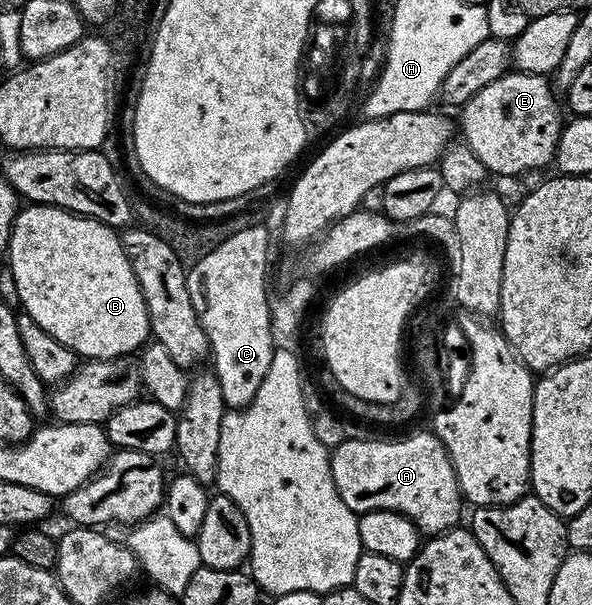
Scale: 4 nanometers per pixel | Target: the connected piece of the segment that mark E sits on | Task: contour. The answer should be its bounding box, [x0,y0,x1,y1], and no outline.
[461,69,561,176]

